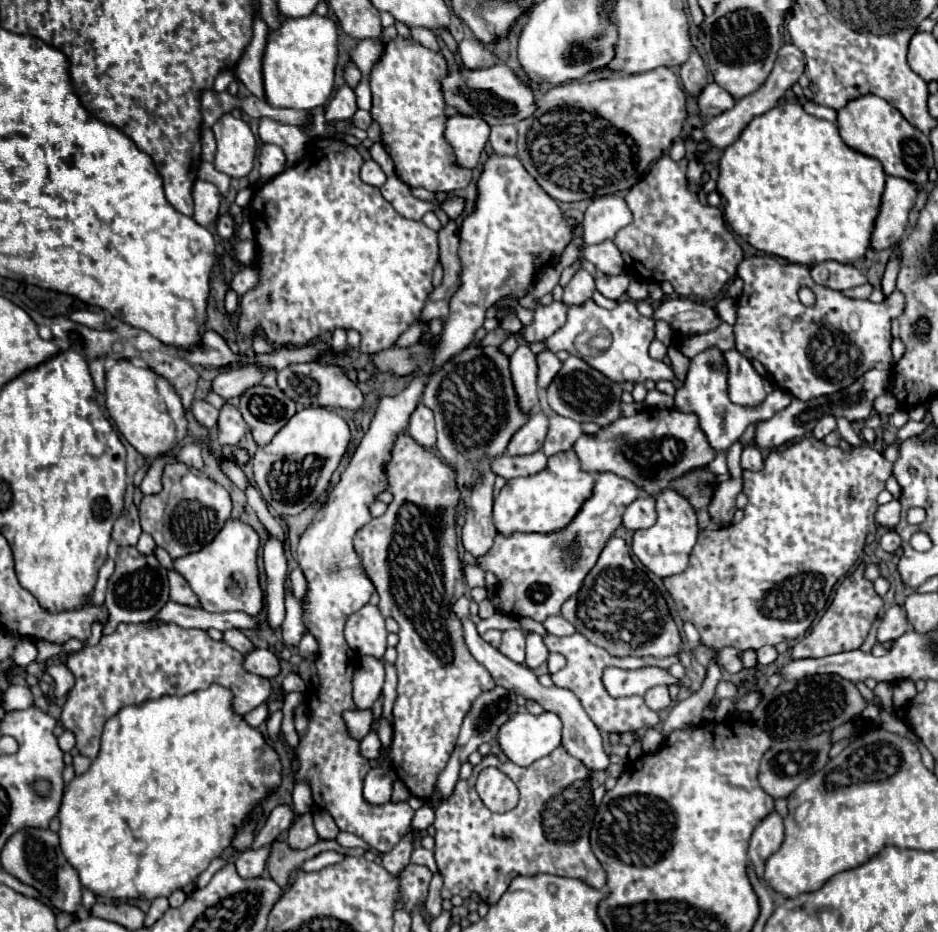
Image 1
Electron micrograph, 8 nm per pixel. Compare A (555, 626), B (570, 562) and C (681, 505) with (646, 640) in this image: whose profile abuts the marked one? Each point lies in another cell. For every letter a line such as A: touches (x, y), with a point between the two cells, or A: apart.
A: touches (571, 623)
B: touches (589, 570)
C: touches (631, 552)

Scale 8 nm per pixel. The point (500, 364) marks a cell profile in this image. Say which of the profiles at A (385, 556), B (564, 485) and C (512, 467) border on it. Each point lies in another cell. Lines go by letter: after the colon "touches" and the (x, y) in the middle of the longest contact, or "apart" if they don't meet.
A: touches (453, 473)
B: touches (492, 517)
C: touches (493, 460)

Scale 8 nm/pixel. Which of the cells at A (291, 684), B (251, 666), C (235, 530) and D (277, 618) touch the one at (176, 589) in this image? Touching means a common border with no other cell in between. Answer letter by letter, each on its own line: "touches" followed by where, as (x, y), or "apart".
A: apart
B: apart
C: touches (188, 584)
D: apart

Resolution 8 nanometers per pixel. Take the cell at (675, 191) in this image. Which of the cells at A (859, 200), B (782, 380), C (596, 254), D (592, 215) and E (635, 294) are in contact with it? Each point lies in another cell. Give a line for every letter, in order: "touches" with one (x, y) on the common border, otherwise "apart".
A: touches (727, 224)
B: touches (737, 267)
C: touches (620, 254)
D: touches (629, 211)
E: touches (640, 278)

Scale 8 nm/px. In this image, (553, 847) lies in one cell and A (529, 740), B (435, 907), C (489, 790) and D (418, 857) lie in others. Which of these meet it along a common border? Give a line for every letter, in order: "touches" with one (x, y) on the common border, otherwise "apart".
A: touches (535, 760)
B: touches (441, 886)
C: touches (505, 775)
D: touches (435, 861)

